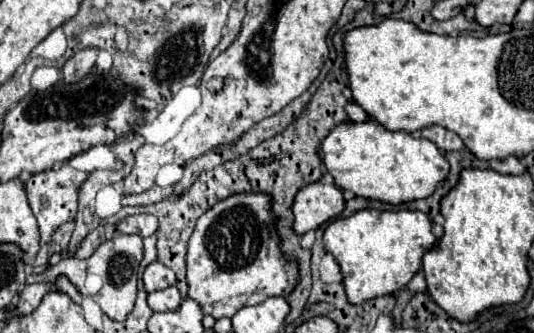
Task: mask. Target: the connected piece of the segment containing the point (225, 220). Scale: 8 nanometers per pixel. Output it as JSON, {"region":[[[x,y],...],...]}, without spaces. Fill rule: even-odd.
{"region":[[[231,195],[199,217],[189,239],[187,285],[189,299],[199,303],[203,315],[233,317],[245,305],[257,305],[267,297],[287,297],[297,279],[297,263],[285,259],[279,249],[269,195]]]}

